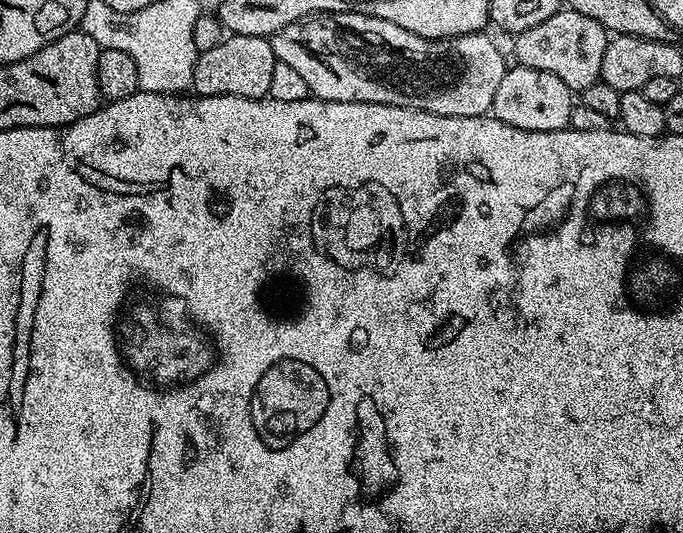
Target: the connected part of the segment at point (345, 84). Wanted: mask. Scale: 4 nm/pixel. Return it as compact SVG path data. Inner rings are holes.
M327 12L290 22L270 37L277 60L286 62L306 81L317 100L351 104L385 104L422 110L439 116L486 116L506 71L500 48L484 32L451 36L445 40L422 38L361 12Z

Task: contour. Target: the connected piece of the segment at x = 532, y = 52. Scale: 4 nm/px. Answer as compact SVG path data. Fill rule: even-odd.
M561 10L546 18L546 22L538 22L538 26L515 33L516 45L512 52L519 67L554 74L554 78L562 78L562 82L566 82L570 91L579 94L586 90L586 86L594 86L600 79L602 54L606 54L609 39L610 33L594 22L594 18Z

